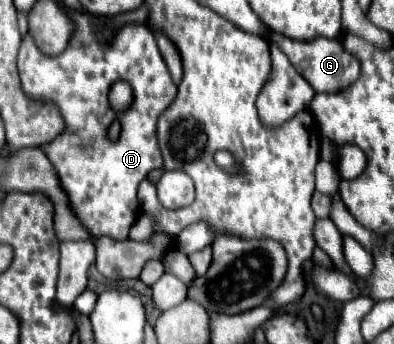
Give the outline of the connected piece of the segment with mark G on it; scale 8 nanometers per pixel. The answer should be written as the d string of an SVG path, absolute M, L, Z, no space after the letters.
M271 32L269 40L279 44L279 48L291 60L295 70L311 84L311 88L315 88L315 92L339 92L349 84L353 84L361 72L357 56L351 56L335 38L329 40L319 36L311 42L297 42L297 40L287 40L287 36L279 36L279 32Z

